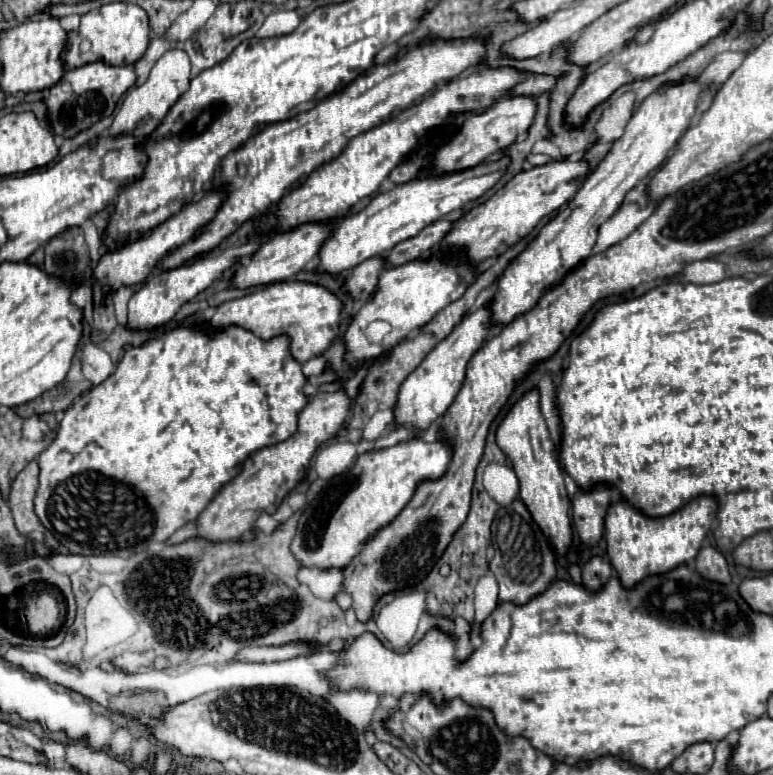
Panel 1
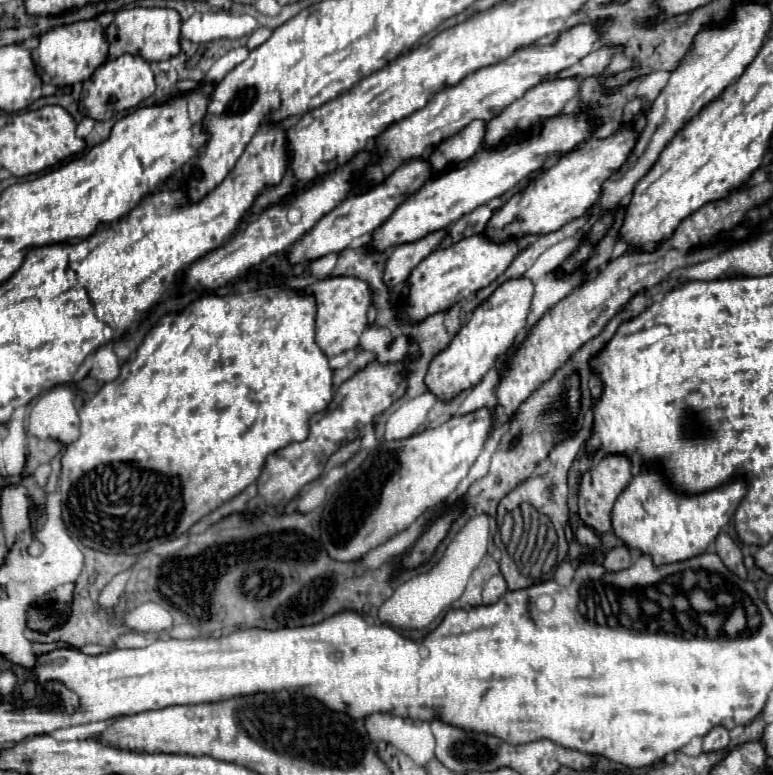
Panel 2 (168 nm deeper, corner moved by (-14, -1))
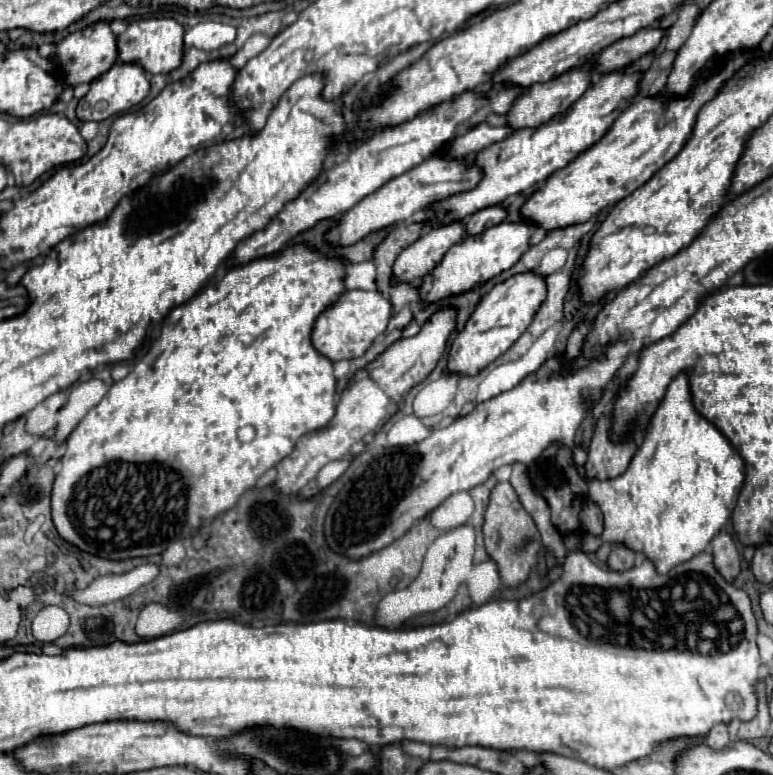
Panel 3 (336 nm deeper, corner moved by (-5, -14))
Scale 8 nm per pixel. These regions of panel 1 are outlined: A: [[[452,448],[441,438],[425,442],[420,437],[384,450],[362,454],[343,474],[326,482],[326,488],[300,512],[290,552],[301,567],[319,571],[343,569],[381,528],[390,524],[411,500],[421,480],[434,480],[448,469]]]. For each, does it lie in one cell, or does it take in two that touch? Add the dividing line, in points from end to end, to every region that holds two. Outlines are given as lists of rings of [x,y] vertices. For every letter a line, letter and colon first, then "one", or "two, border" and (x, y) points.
A: one

